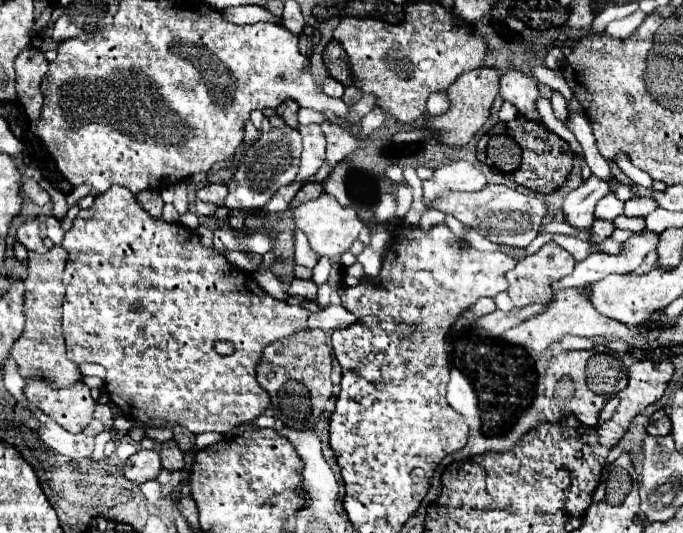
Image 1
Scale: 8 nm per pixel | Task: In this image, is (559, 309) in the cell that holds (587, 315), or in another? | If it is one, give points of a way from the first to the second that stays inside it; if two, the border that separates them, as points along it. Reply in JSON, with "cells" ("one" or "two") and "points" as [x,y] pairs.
{"cells":"one","points":[[573,313]]}

